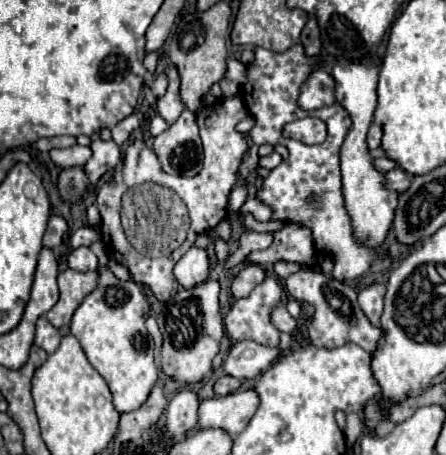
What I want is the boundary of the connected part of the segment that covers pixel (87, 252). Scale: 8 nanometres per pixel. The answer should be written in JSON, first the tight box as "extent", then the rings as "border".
{"extent":[67,246,99,272],"border":[[[85,246],[71,250],[71,254],[67,256],[67,264],[69,264],[69,268],[73,268],[77,272],[87,272],[87,270],[99,268],[97,256],[91,252],[91,248],[85,248]]]}

